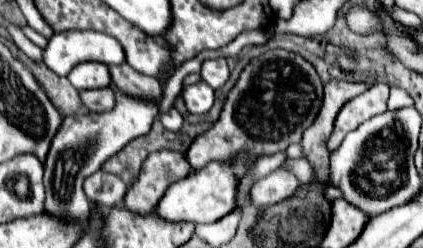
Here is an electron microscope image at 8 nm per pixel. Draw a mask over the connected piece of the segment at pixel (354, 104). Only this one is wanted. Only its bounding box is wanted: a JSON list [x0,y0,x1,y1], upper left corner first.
[327,82,389,150]

